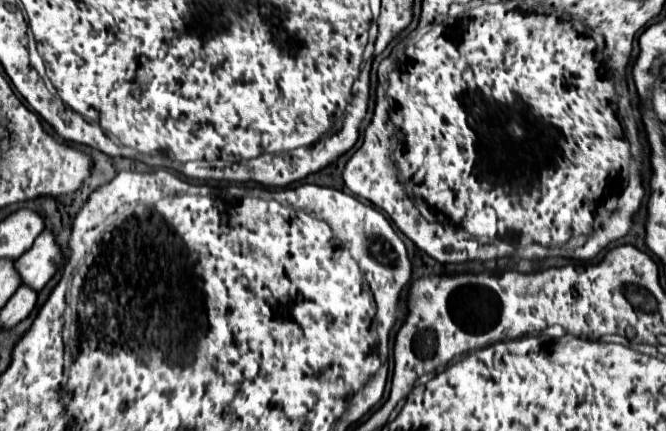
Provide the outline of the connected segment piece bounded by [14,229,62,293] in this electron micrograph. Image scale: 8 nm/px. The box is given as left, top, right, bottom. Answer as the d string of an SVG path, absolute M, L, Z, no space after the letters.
M44 229L34 241L32 249L28 249L14 263L14 267L22 279L22 285L30 285L30 289L38 293L52 279L52 275L58 269L58 263L62 265L60 247L56 245L54 235L48 229Z

